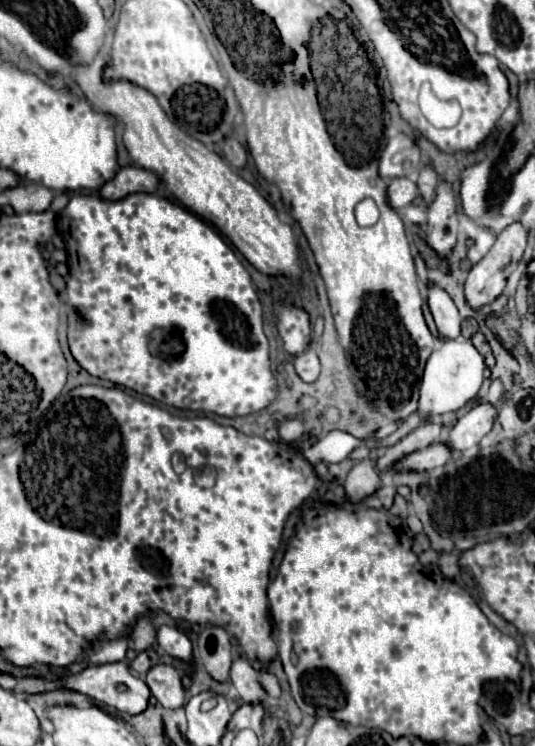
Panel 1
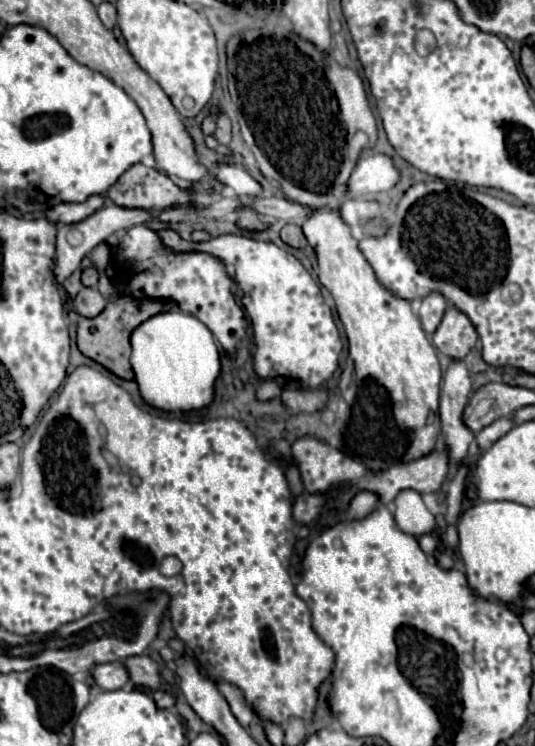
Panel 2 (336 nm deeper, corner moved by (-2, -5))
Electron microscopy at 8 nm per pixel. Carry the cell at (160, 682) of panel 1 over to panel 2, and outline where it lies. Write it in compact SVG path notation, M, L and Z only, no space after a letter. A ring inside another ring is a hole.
M130 656L128 660L124 660L124 666L126 666L128 674L130 674L132 684L148 688L148 690L160 688L158 666L148 656Z

